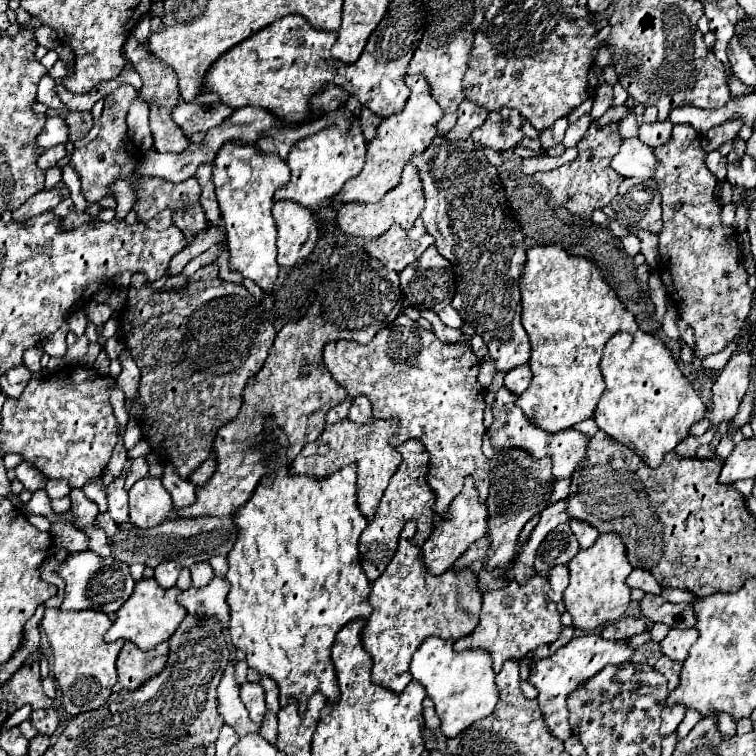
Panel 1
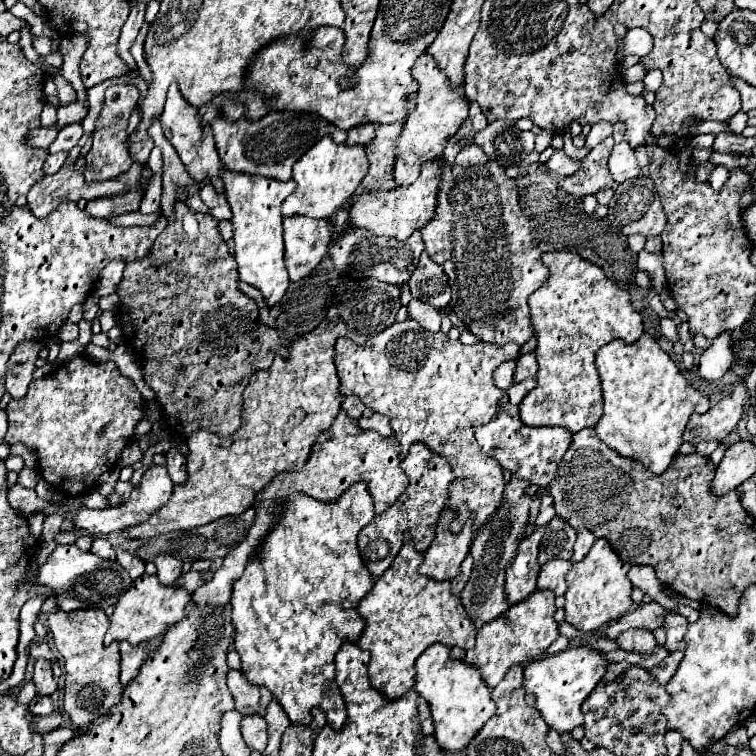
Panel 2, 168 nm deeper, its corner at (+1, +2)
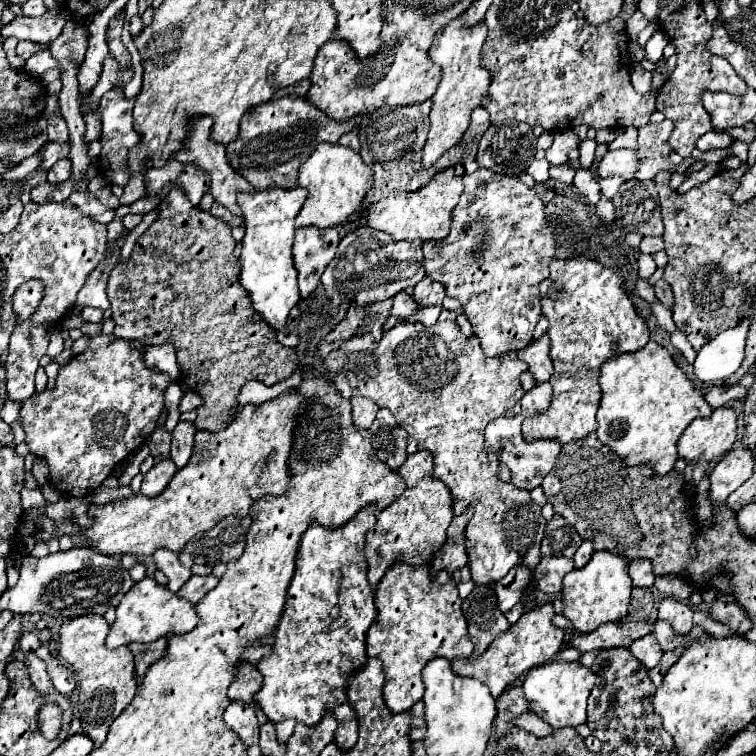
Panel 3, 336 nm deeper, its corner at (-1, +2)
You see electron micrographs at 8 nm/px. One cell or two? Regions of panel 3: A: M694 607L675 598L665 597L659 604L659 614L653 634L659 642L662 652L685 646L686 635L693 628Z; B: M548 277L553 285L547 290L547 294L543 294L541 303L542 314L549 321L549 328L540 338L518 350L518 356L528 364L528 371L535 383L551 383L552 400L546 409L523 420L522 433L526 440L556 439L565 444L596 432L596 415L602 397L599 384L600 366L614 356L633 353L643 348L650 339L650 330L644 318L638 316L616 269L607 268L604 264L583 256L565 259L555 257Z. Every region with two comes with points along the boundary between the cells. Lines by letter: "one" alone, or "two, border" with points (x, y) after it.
A: two, border (658, 619), (665, 621), (675, 632), (685, 635)
B: two, border (545, 333), (549, 339), (548, 356), (552, 365), (548, 381)

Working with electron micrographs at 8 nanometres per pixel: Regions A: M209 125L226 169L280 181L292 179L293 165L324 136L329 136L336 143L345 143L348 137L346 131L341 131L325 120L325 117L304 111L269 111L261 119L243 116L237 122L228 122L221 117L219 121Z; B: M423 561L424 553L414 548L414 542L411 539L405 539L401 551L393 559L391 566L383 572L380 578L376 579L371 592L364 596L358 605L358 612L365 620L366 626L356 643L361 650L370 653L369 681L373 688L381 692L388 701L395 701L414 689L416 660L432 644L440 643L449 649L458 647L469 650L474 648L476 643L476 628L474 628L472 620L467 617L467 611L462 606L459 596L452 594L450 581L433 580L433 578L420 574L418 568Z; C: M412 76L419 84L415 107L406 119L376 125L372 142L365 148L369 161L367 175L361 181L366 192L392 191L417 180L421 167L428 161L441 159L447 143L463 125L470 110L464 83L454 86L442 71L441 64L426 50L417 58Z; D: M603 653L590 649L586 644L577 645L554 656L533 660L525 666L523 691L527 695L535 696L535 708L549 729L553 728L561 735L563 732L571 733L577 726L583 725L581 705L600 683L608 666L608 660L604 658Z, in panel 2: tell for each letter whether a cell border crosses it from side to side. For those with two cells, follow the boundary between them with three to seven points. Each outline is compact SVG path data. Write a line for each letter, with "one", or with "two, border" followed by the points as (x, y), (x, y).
A: one
B: one
C: two, border (406, 119), (395, 148), (396, 155), (392, 177), (397, 187)
D: one

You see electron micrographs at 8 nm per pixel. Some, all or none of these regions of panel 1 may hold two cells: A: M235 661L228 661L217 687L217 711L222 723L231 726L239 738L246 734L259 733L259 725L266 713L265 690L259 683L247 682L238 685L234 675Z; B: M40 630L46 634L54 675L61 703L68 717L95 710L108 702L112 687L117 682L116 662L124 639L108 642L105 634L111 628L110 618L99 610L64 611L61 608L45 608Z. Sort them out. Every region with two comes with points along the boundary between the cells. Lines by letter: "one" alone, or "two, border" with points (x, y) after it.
A: two, border (240, 685), (238, 693), (242, 705), (249, 719), (258, 725)
B: one

